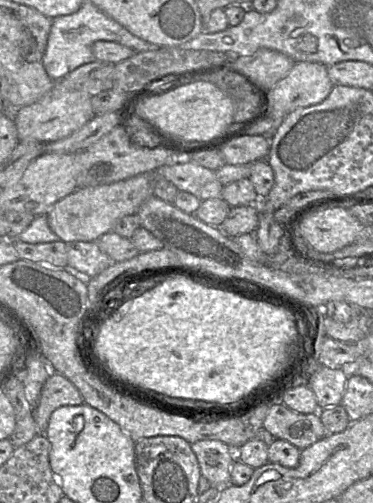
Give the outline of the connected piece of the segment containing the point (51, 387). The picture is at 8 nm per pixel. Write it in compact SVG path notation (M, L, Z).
M53 372L41 390L33 409L33 418L39 434L45 434L52 412L61 406L77 406L84 403L79 390L63 375Z

